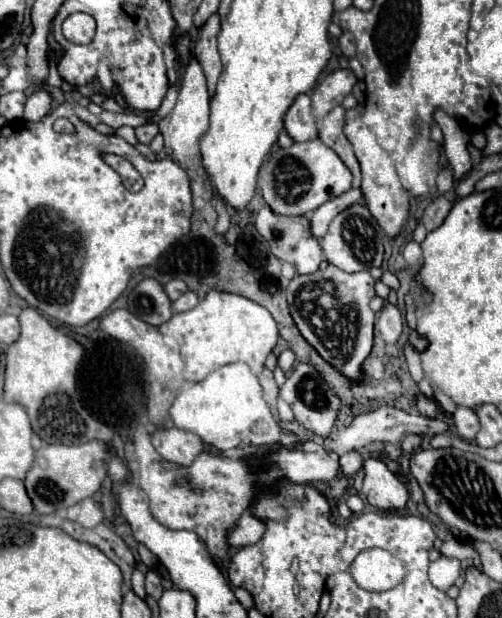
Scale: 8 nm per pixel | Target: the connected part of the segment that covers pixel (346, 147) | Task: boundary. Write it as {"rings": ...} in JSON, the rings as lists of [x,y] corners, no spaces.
{"rings":[[[336,106],[322,122],[320,122],[320,130],[318,130],[318,138],[334,148],[334,152],[340,156],[340,160],[348,166],[348,170],[352,172],[354,180],[352,180],[352,186],[354,188],[360,188],[360,166],[358,166],[358,160],[354,156],[354,150],[352,150],[352,144],[348,142],[348,138],[344,136],[344,120],[346,120],[346,110]]]}

